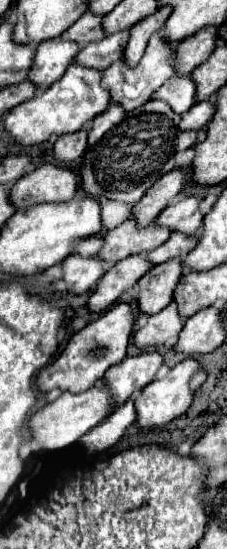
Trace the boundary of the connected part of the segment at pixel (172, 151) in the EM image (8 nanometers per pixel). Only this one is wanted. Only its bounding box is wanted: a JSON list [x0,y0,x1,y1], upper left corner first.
[80,99,198,203]

